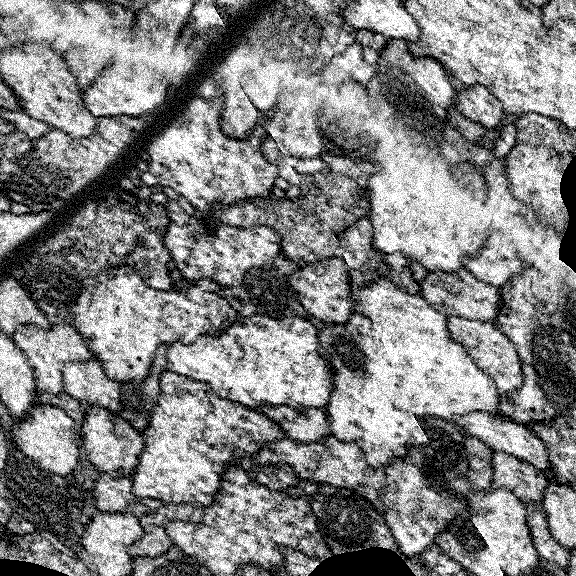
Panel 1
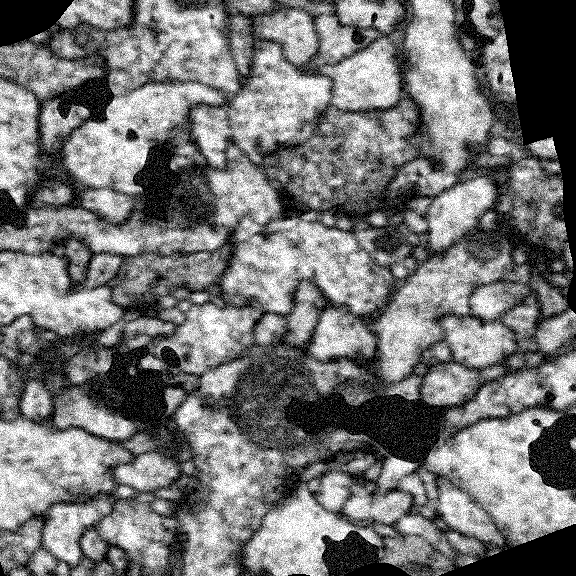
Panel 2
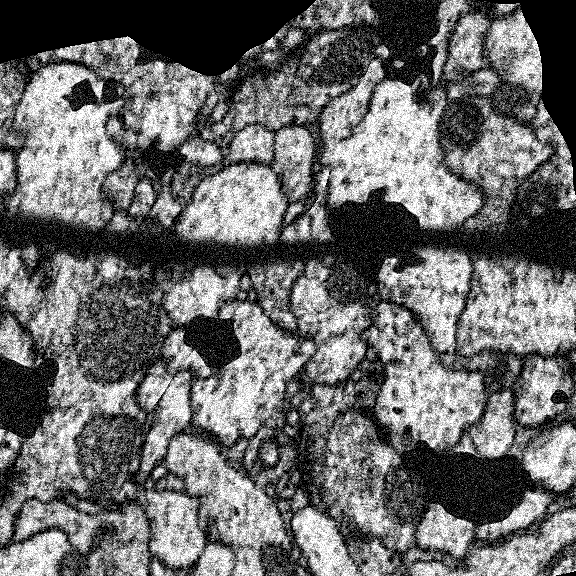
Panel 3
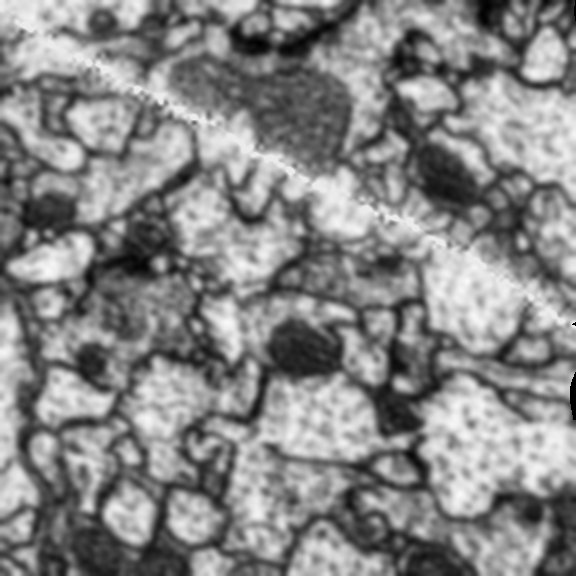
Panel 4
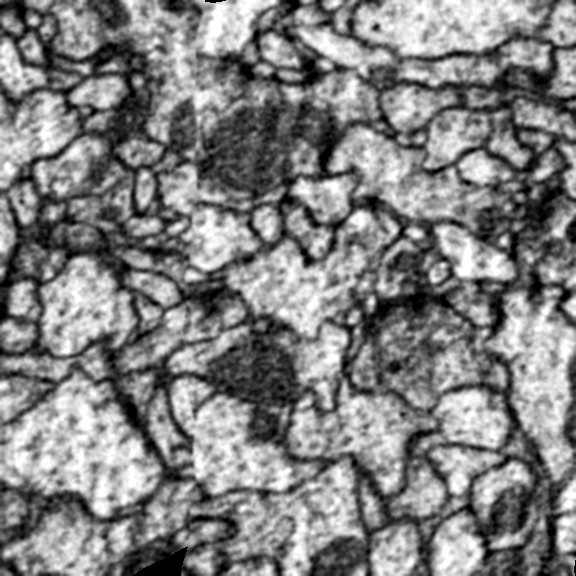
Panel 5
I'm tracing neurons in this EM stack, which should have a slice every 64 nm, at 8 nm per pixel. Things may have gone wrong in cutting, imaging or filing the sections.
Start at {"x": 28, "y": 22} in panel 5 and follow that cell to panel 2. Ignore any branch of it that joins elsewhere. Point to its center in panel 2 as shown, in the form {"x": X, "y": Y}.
{"x": 103, "y": 571}

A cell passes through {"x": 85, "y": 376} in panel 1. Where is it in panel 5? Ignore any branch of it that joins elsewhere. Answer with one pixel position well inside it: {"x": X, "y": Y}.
{"x": 424, "y": 496}

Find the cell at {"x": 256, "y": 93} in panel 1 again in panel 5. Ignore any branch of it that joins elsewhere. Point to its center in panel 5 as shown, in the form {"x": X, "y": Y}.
{"x": 265, "y": 219}

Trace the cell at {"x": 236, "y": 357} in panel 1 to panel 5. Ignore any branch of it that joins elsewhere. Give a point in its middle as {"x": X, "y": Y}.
{"x": 225, "y": 446}

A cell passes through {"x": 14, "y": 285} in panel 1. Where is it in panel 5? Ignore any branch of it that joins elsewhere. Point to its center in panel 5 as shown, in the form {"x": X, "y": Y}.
{"x": 476, "y": 417}

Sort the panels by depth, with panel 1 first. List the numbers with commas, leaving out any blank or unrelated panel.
1, 3, 4, 2, 5

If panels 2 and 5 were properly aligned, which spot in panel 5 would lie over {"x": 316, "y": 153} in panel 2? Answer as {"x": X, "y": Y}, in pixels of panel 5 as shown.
{"x": 405, "y": 367}

